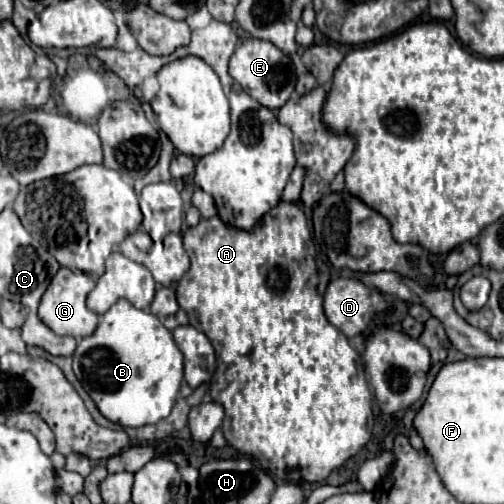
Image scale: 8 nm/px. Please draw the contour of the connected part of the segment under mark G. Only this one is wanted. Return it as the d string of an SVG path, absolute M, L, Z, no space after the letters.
M62 267L56 273L56 277L50 281L50 285L48 285L48 289L46 289L46 293L40 301L40 307L38 307L40 319L54 333L60 333L60 335L70 335L70 337L76 337L76 339L92 335L96 331L96 325L98 325L98 315L86 307L86 295L94 289L94 285L96 283L88 273Z

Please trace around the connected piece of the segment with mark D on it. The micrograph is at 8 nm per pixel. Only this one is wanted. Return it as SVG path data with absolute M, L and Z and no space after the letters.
M338 277L328 283L324 293L324 313L328 321L346 337L362 333L376 311L382 311L384 307L384 297L374 289L368 289L356 277Z

